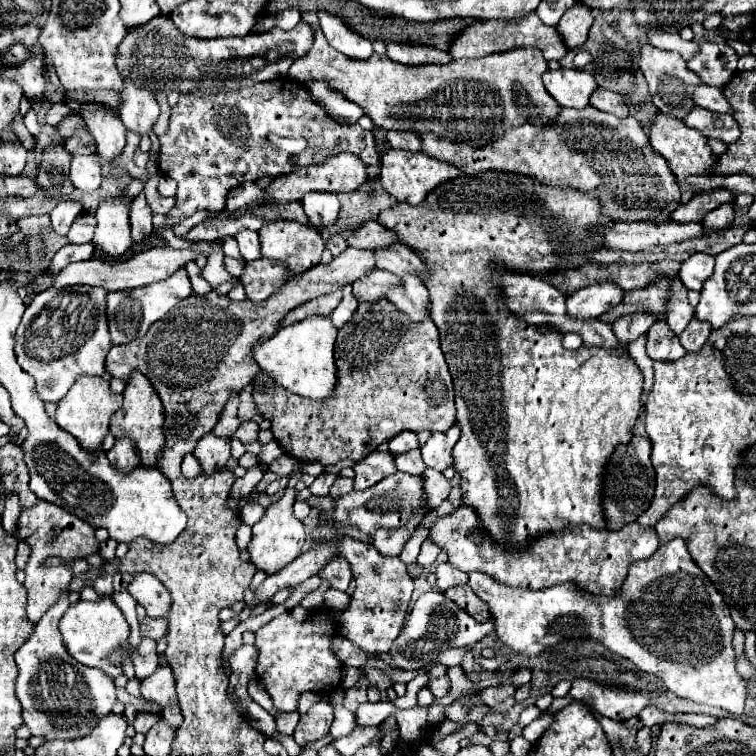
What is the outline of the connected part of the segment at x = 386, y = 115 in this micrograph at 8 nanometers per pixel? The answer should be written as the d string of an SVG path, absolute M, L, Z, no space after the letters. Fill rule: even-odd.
M319 30L315 32L313 48L293 62L289 76L301 84L323 80L331 90L341 92L347 100L361 106L379 128L435 132L447 140L485 146L489 140L501 136L499 132L505 132L505 128L523 122L549 124L557 116L559 106L541 82L545 70L547 60L539 48L515 48L477 60L421 66L399 64L379 54L367 60L353 60L331 48Z

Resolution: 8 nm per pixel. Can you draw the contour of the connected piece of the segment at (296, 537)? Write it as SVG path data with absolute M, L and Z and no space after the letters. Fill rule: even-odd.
M287 488L285 496L279 498L275 504L267 506L263 518L253 526L253 538L247 546L247 552L251 556L251 562L259 570L265 570L267 574L279 572L285 564L293 562L301 554L301 548L305 544L305 526L293 514L293 504L295 504L295 490Z

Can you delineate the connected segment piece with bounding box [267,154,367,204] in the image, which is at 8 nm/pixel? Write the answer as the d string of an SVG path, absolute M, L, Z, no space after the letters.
M337 154L337 156L329 156L321 164L301 166L301 168L297 168L291 174L285 174L285 176L279 176L277 180L273 180L267 186L267 202L285 204L285 202L291 202L291 200L301 200L311 190L319 190L319 192L349 192L349 190L357 190L365 180L367 180L367 166L363 164L363 160L359 160L359 156Z

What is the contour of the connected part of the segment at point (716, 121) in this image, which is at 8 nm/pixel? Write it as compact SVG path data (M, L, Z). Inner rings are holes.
M695 106L689 110L689 114L683 120L689 128L699 130L705 138L717 138L725 144L735 142L741 136L739 124L733 120L731 114L723 112L711 112L701 106Z

